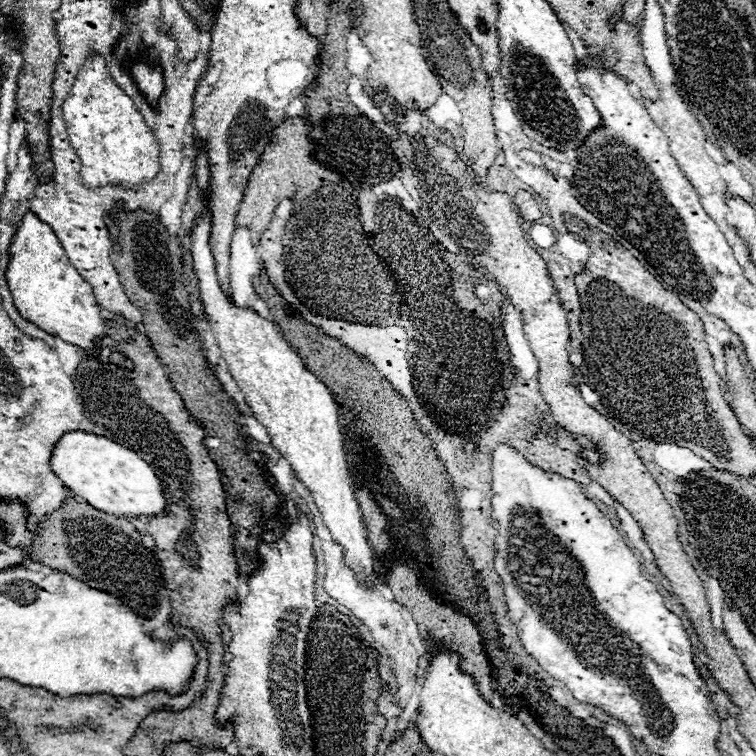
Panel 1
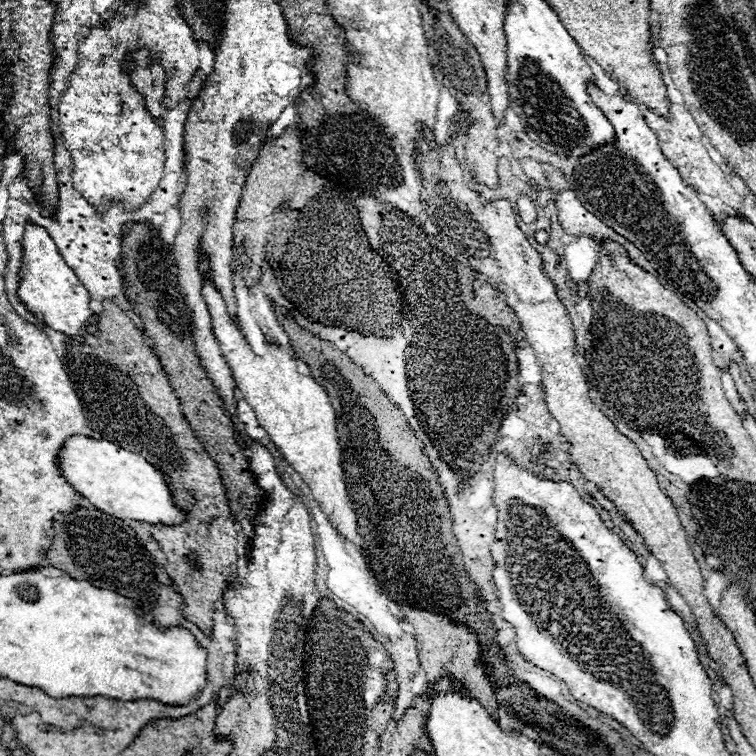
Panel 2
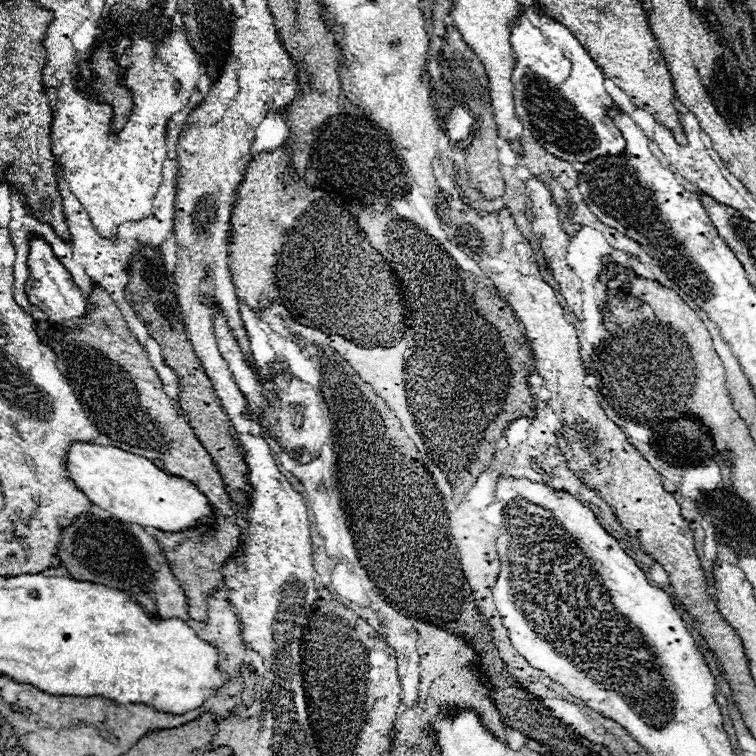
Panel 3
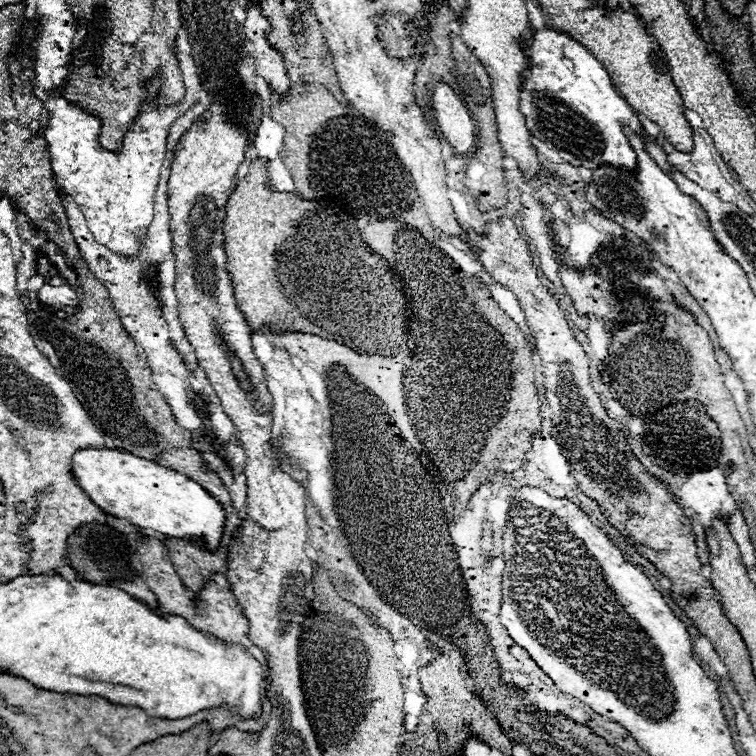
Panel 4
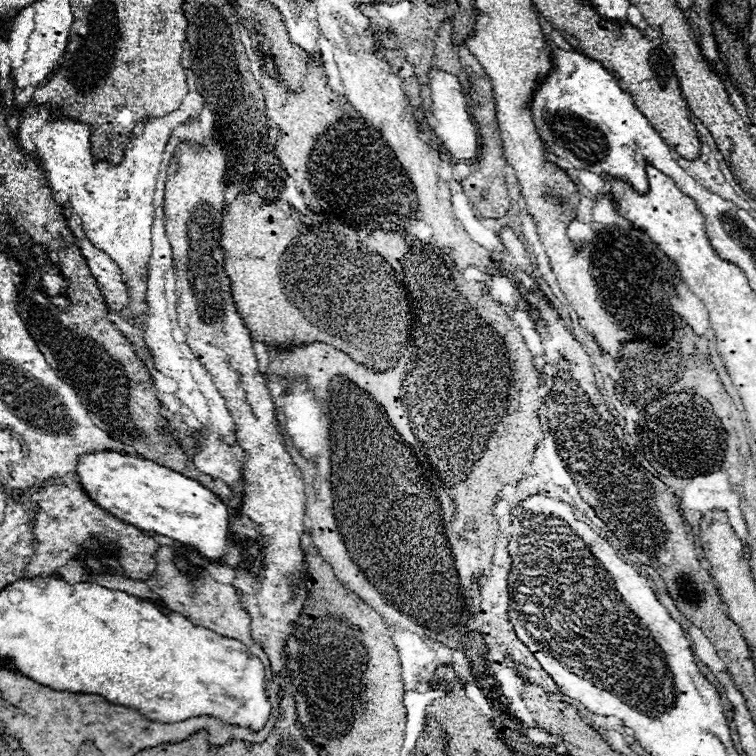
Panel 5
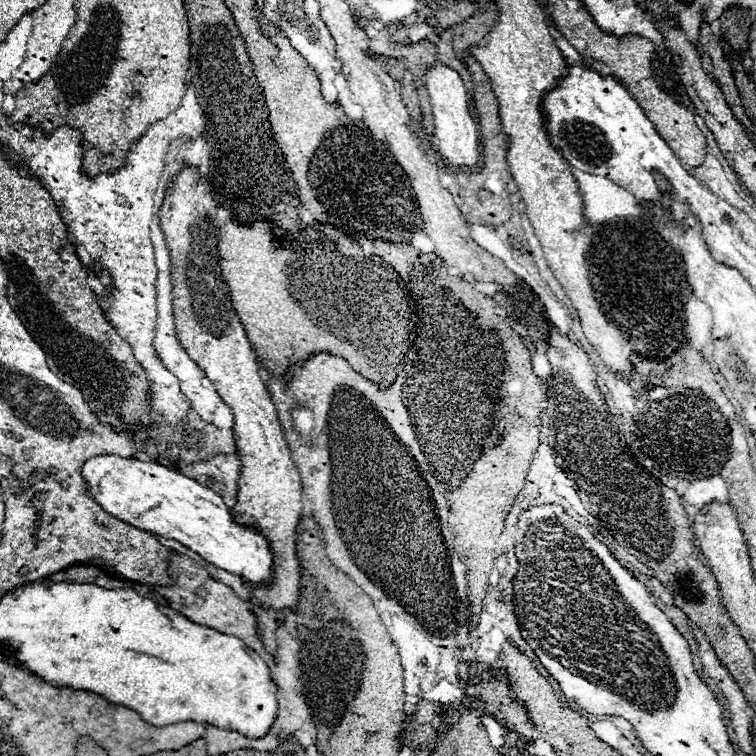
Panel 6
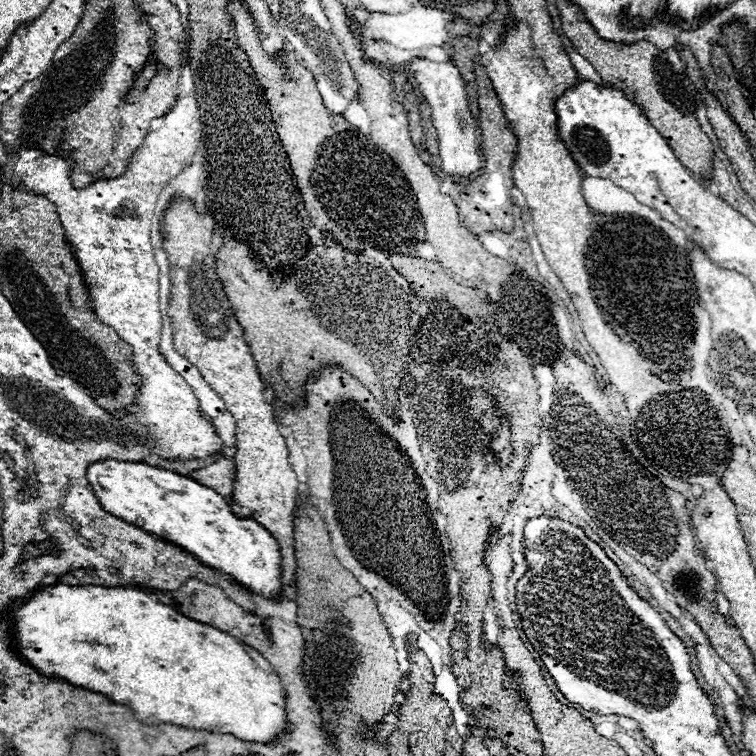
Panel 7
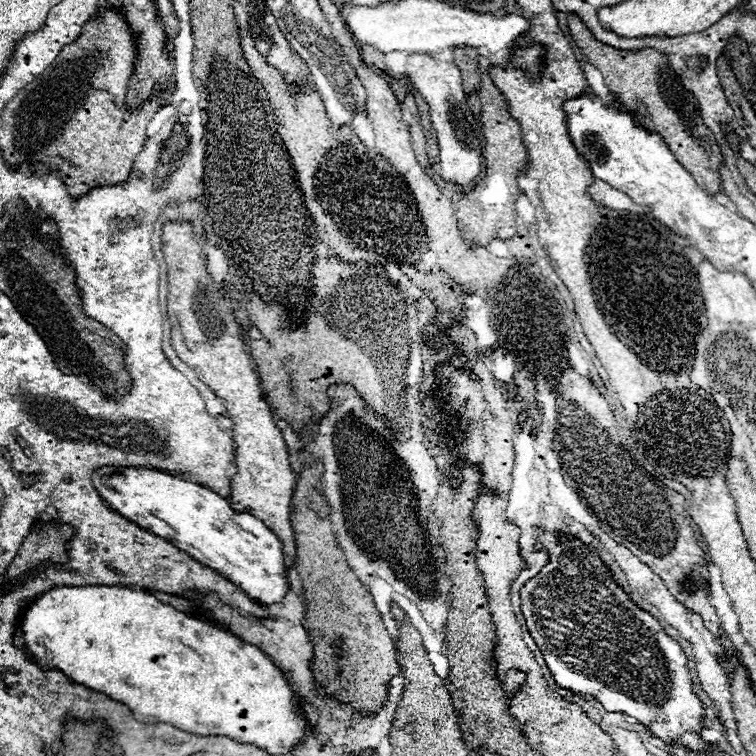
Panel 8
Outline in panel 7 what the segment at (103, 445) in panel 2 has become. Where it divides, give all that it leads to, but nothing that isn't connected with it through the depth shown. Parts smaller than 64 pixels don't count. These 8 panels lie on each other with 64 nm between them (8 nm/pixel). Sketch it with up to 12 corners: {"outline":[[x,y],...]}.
{"outline":[[98,460],[102,508],[272,600],[280,550],[212,488]]}

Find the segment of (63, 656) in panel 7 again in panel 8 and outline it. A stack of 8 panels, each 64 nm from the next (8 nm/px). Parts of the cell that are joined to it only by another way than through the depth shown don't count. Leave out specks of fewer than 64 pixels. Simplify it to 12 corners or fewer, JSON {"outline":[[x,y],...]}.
{"outline":[[124,586],[22,614],[40,668],[138,722],[288,752],[260,648]]}

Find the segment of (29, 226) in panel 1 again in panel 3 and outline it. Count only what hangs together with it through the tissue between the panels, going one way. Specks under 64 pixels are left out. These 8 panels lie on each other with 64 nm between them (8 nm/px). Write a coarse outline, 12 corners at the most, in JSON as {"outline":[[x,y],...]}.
{"outline":[[30,236],[24,294],[48,322],[86,316],[88,302],[52,246]]}

